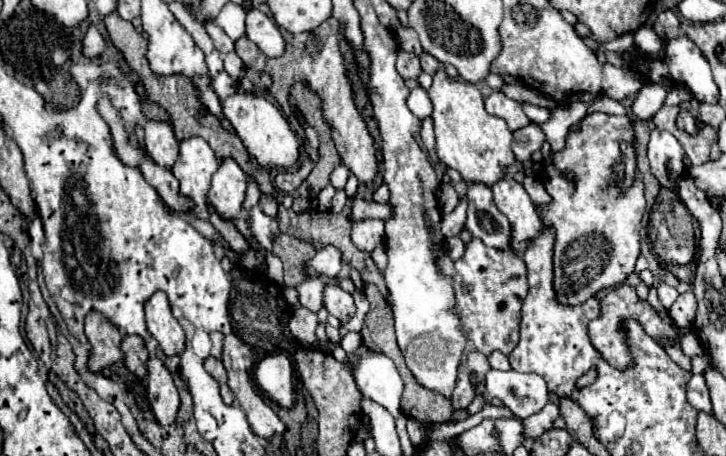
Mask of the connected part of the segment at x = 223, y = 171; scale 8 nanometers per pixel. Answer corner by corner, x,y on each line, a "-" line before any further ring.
223,160
213,176
209,202
225,222
233,222
235,218
239,218
243,210
245,190
247,190
247,176
233,160

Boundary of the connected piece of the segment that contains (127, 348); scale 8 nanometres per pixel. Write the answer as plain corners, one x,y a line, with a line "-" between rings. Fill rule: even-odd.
125,336
121,342
121,350
125,354
125,366
135,378
145,378
147,376
147,350
145,344
139,336

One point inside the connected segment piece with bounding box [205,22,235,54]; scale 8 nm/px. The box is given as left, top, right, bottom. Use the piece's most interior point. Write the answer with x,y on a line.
222,43

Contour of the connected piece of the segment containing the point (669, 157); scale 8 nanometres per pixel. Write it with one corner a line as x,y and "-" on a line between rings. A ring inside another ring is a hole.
653,130
647,156
651,171
659,184
673,190
671,180
681,178
685,174
685,164
683,164
685,152
675,140
675,136
669,132

